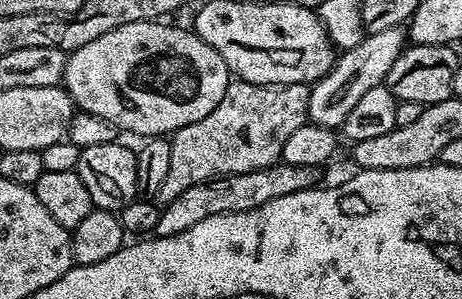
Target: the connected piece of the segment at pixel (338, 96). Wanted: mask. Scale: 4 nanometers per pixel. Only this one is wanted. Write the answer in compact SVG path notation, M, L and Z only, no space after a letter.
M401 27L380 30L364 36L357 46L344 50L335 60L331 70L312 84L307 96L307 116L321 127L340 128L352 106L371 88L380 86L395 61L404 51L407 41Z

